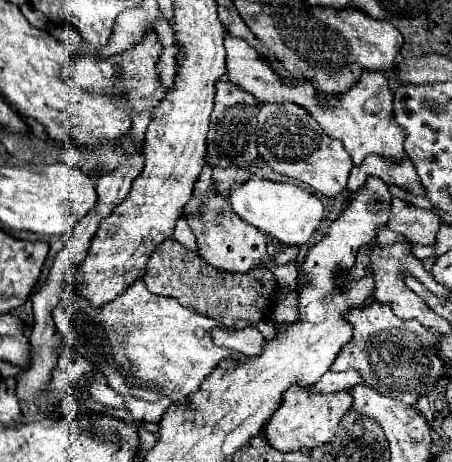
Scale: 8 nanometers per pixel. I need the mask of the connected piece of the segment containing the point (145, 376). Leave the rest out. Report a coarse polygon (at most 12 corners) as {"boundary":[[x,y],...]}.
{"boundary":[[136,278],[104,306],[70,294],[62,344],[114,392],[174,404],[220,360],[220,322]]}

